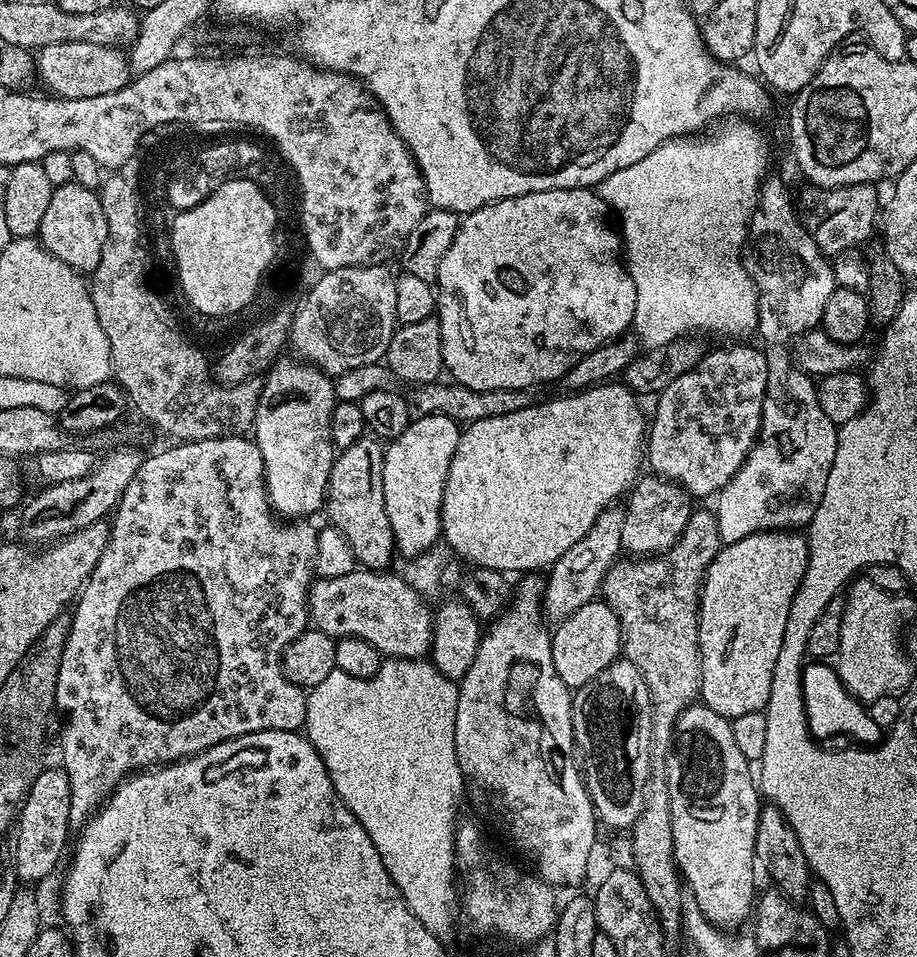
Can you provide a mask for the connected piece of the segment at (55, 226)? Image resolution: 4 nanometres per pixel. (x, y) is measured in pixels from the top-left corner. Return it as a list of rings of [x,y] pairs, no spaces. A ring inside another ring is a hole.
[[[75,182],[53,188],[50,207],[42,218],[42,226],[38,233],[38,239],[46,251],[54,254],[54,258],[58,258],[66,266],[73,268],[74,271],[81,274],[91,274],[98,266],[98,262],[101,261],[102,248],[106,244],[106,238],[106,216],[103,214],[102,202],[97,189],[87,188]]]

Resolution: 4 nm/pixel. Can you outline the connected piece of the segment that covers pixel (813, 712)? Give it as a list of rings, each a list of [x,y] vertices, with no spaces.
[[[810,662],[801,673],[803,682],[804,709],[808,729],[815,739],[832,736],[850,736],[857,743],[874,746],[883,737],[883,729],[870,718],[867,709],[843,686],[831,665],[824,662]]]

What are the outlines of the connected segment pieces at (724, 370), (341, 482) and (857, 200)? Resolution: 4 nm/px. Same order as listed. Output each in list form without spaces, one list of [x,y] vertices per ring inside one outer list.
[[[736,342],[733,348],[716,348],[705,351],[704,357],[686,374],[674,378],[655,397],[656,413],[651,413],[650,427],[646,432],[646,464],[653,473],[679,484],[689,496],[715,497],[738,474],[748,451],[760,437],[762,402],[766,394],[768,357],[759,347],[747,348]]]
[[[365,438],[354,442],[354,446],[343,449],[332,462],[330,478],[328,479],[328,495],[326,497],[326,513],[330,519],[331,527],[342,530],[350,542],[350,550],[354,550],[357,565],[368,570],[384,570],[394,557],[392,531],[390,518],[386,518],[386,498],[382,498],[382,462],[384,461],[384,448],[381,441],[376,438]]]
[[[847,184],[841,188],[818,188],[804,186],[798,192],[798,215],[804,229],[824,251],[824,255],[835,258],[847,248],[860,248],[872,236],[872,227],[877,227],[882,212],[882,196],[876,193],[877,185]]]

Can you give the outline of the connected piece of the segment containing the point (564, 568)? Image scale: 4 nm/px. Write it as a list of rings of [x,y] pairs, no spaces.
[[[613,506],[606,509],[586,530],[586,538],[574,542],[562,558],[558,558],[547,569],[546,583],[544,586],[544,602],[542,611],[545,617],[559,622],[574,614],[578,606],[586,606],[586,602],[597,599],[600,596],[600,586],[609,569],[616,563],[622,552],[622,522],[624,521],[624,509]]]

